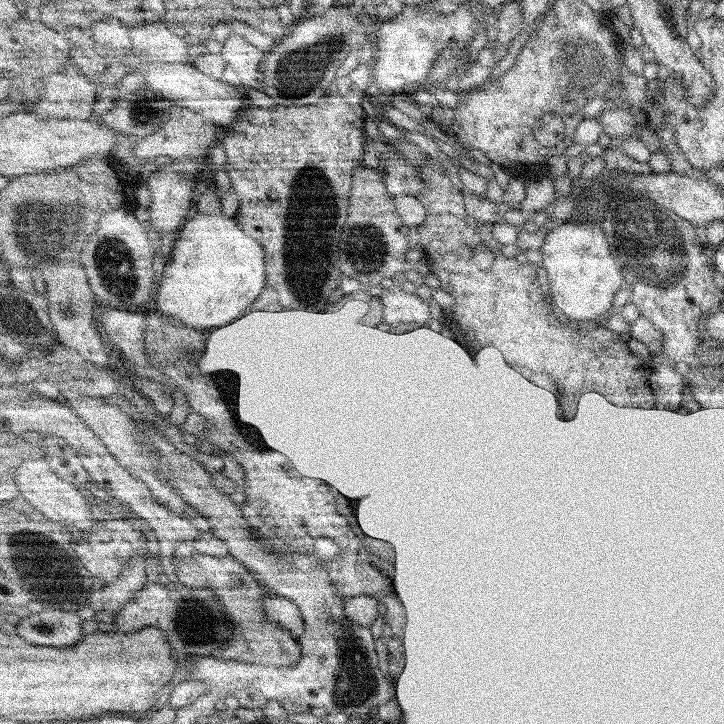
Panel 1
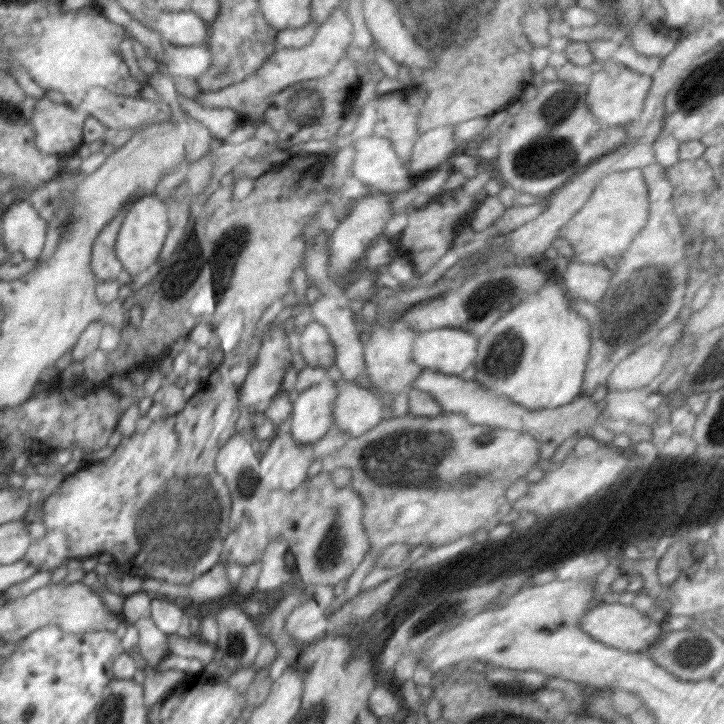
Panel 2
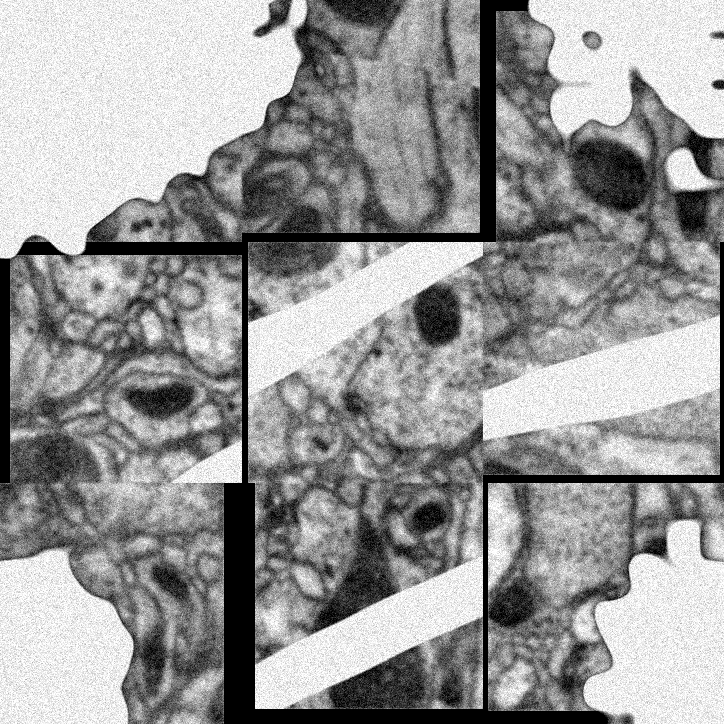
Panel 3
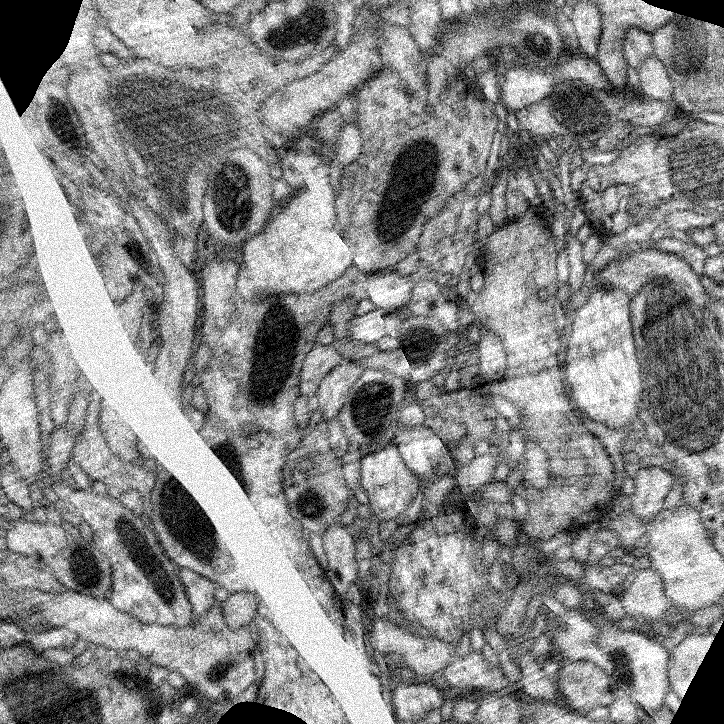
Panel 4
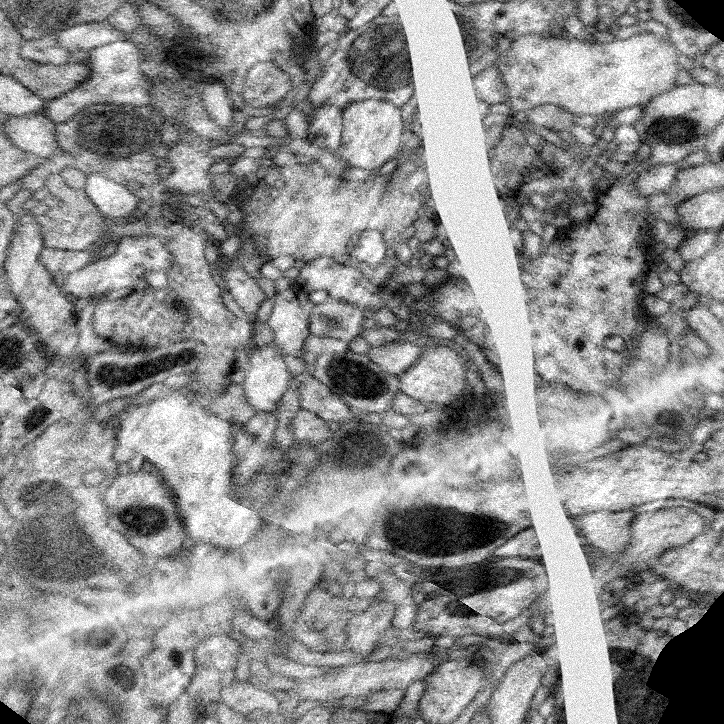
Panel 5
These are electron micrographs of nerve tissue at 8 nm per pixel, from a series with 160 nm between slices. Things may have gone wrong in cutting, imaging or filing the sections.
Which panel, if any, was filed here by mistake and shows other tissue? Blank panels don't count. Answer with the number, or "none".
3

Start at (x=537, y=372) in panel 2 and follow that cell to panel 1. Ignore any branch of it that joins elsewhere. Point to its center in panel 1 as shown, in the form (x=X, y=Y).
(x=217, y=272)

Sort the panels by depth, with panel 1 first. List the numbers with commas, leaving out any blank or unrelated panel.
1, 4, 5, 2

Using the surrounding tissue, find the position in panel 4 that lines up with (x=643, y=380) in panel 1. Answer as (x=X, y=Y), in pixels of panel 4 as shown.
(x=616, y=503)

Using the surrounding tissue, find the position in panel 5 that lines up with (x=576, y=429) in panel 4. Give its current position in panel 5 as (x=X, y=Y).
(x=414, y=170)

